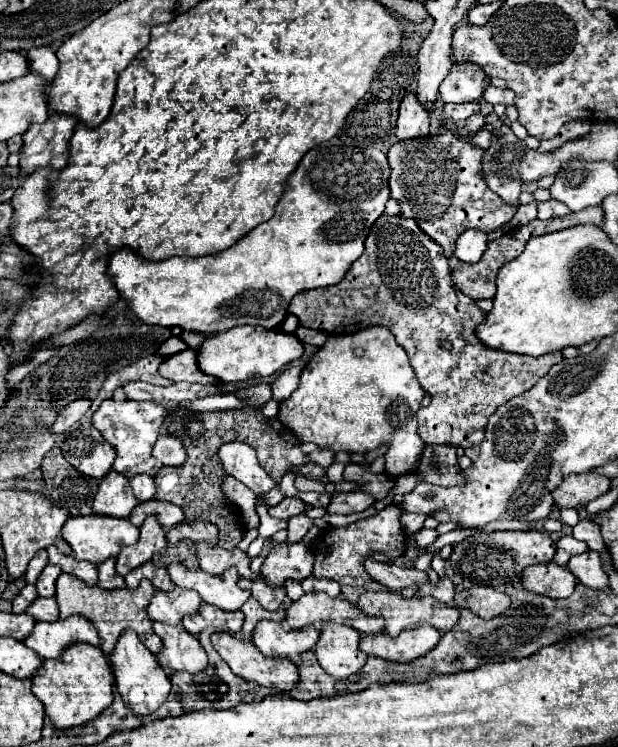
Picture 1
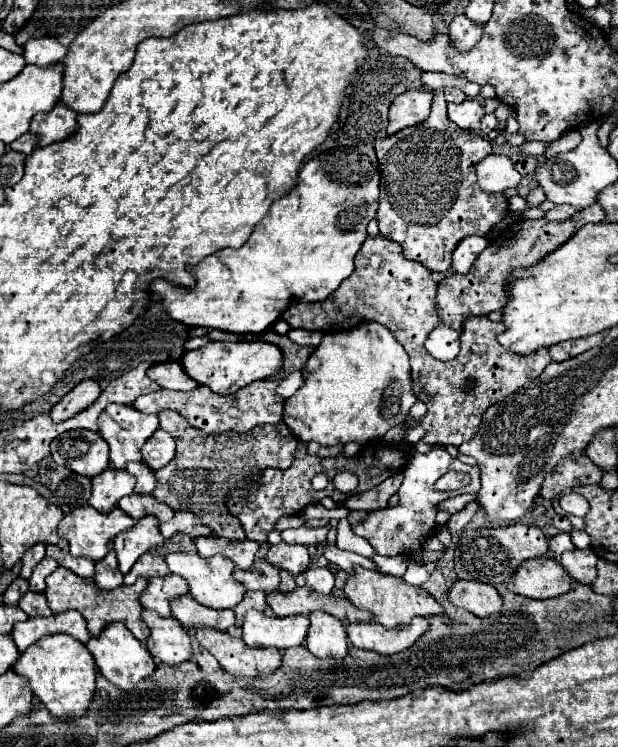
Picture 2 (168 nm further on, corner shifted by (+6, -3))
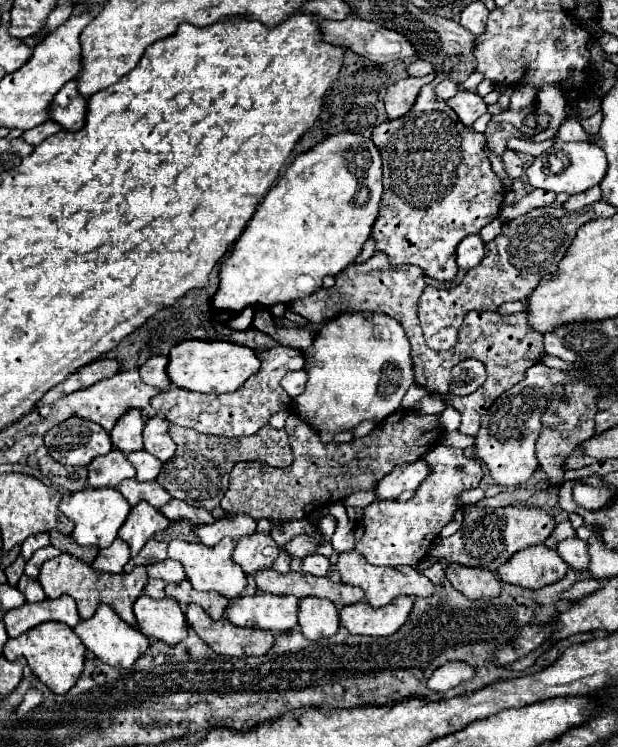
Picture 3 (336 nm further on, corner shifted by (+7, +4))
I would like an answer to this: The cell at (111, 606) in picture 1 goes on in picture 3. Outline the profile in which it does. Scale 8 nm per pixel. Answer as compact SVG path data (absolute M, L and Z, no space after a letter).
M60 554L52 560L46 560L46 564L42 566L40 576L38 576L38 582L42 584L48 598L58 598L62 594L72 596L78 604L78 612L80 612L82 620L92 618L100 604L108 604L130 626L138 624L138 620L134 616L134 610L132 610L132 604L142 594L142 590L146 586L146 580L148 580L148 574L146 574L144 566L136 566L130 574L126 574L126 572L106 574L106 572L94 570L90 564L86 564L82 560L76 560L70 554Z

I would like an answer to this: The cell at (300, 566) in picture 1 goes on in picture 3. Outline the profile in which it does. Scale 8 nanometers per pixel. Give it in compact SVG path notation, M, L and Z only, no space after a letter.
M302 534L302 536L292 538L288 544L284 544L284 550L286 550L292 558L300 558L300 560L302 560L306 554L314 554L314 552L316 552L316 544Z

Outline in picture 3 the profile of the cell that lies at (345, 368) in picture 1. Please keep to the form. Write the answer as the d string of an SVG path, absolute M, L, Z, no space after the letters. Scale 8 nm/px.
M348 312L328 320L314 344L304 352L304 370L308 374L308 384L304 392L292 400L292 410L316 432L344 432L356 428L360 422L382 422L390 414L402 408L402 398L408 388L414 384L412 374L412 358L410 358L410 342L398 324L398 320L376 314L376 312Z

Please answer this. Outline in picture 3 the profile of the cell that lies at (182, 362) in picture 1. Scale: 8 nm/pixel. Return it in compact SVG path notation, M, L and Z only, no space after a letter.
M154 356L140 366L140 376L150 386L156 386L160 390L170 390L172 382L166 368L168 368L168 356Z

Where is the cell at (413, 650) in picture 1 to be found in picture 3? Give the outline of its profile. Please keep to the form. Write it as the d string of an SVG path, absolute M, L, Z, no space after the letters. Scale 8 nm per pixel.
M400 596L386 608L372 608L368 602L340 608L342 626L358 636L392 636L408 620L414 598Z

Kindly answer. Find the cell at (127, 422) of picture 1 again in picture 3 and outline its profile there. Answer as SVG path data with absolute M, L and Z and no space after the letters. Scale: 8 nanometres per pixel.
M130 408L126 414L122 414L110 432L114 448L124 454L142 450L144 424L146 424L146 418L138 408Z

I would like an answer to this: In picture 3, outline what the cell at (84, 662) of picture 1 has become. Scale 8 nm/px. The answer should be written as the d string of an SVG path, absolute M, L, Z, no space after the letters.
M48 622L32 628L32 632L24 632L18 638L10 638L4 648L4 656L8 660L18 660L20 656L26 658L30 670L56 694L66 694L82 674L84 668L84 644L74 634L74 630L62 622Z

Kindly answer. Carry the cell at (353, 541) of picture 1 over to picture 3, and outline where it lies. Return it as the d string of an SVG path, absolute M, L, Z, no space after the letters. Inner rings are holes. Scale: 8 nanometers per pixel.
M434 446L426 456L424 464L430 468L426 480L418 486L414 496L406 502L400 500L376 500L364 508L360 532L355 531L355 549L362 553L370 564L378 566L414 566L428 554L432 542L440 536L440 530L452 522L454 512L460 508L456 502L458 492L476 488L484 476L482 466L476 458L466 458L458 448ZM462 466L462 472L456 468Z

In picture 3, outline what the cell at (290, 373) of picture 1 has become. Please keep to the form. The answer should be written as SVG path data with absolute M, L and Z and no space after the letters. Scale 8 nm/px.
M296 370L296 372L288 372L284 378L282 378L282 388L294 398L298 394L302 394L304 386L306 386L306 372L304 370Z

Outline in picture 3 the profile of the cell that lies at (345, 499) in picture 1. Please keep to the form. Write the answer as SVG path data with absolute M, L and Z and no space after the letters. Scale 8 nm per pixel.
M416 460L414 464L402 464L376 484L374 494L378 500L394 500L404 490L416 490L418 484L426 478L426 474L428 468L422 460Z

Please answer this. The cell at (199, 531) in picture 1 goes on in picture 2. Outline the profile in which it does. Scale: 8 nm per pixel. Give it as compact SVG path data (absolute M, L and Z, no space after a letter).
M177 511L175 517L171 521L167 521L167 523L161 523L159 529L161 529L161 535L165 539L169 539L173 533L179 533L179 531L189 535L189 537L211 535L211 529L205 527L201 523L201 519L195 513L191 513L191 511Z

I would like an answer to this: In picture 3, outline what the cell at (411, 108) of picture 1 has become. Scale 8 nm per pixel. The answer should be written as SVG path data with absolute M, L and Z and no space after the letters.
M428 74L424 78L404 78L394 86L390 86L384 100L388 120L396 120L398 116L404 116L406 112L410 112L412 106L416 104L420 88L424 84L430 84L432 80L434 80L434 74Z

